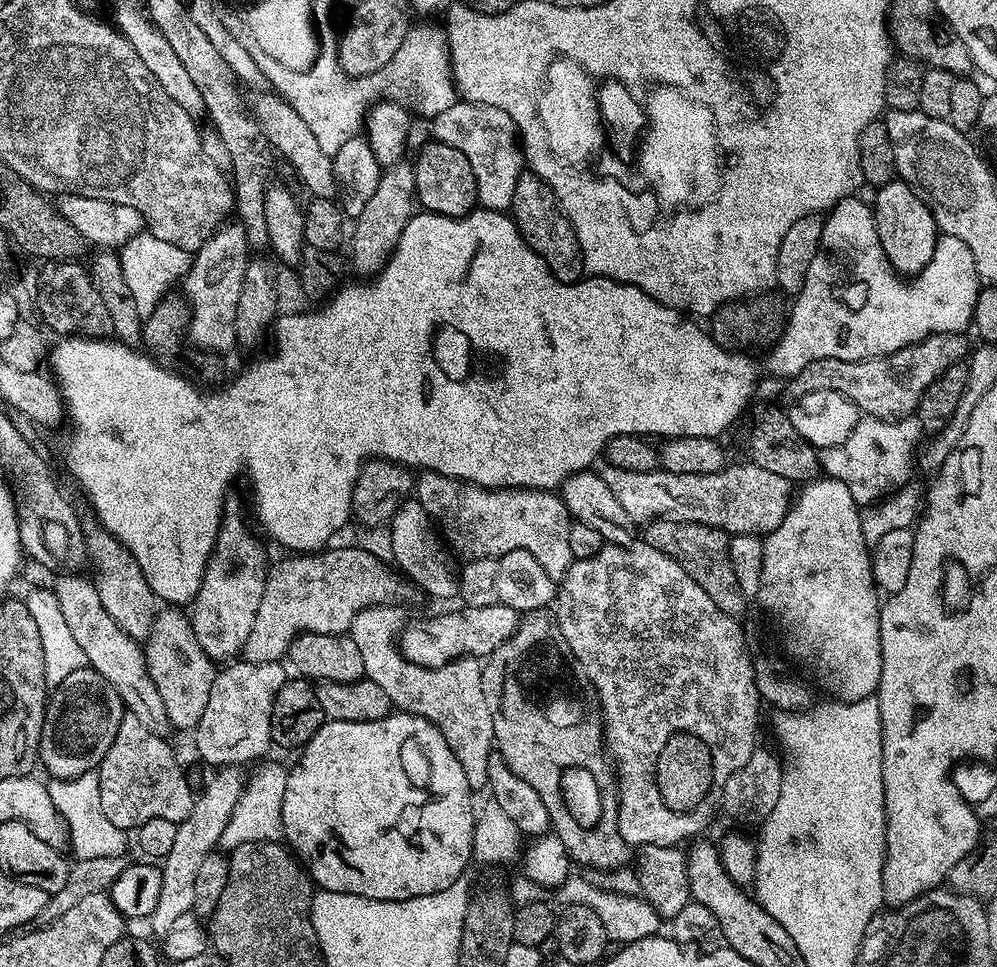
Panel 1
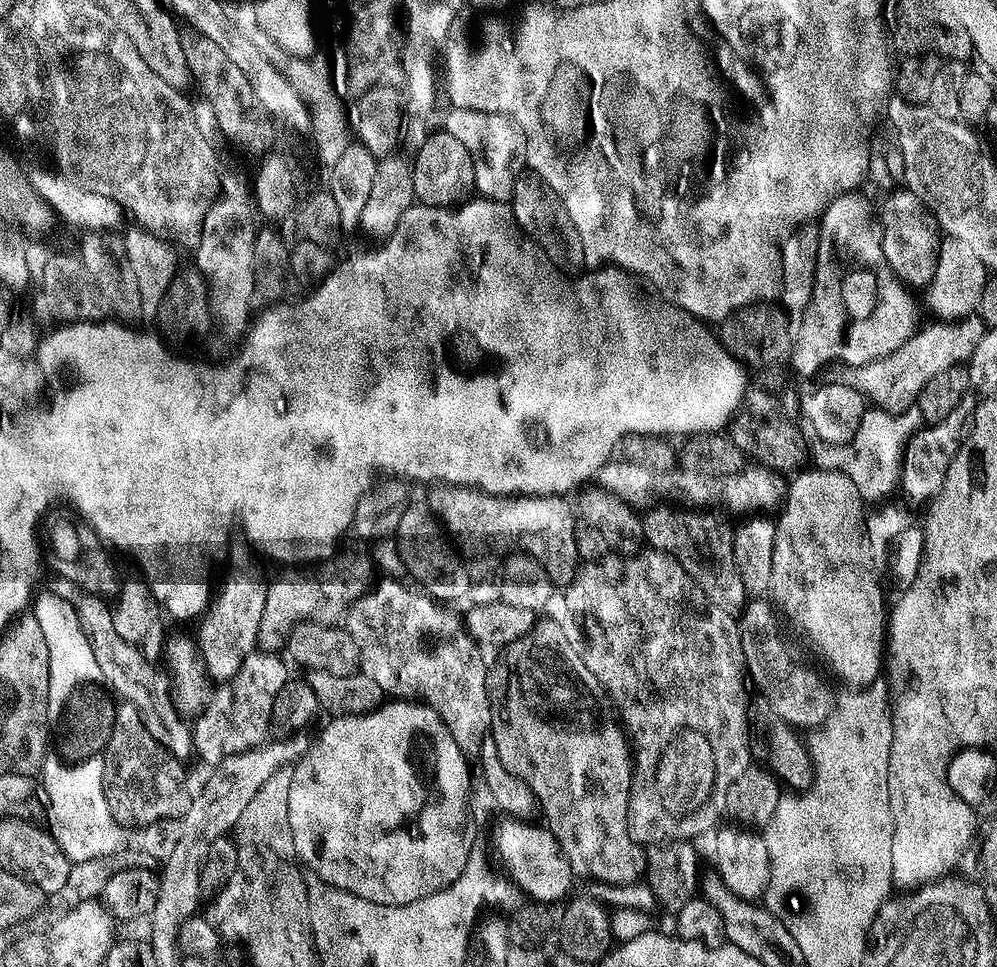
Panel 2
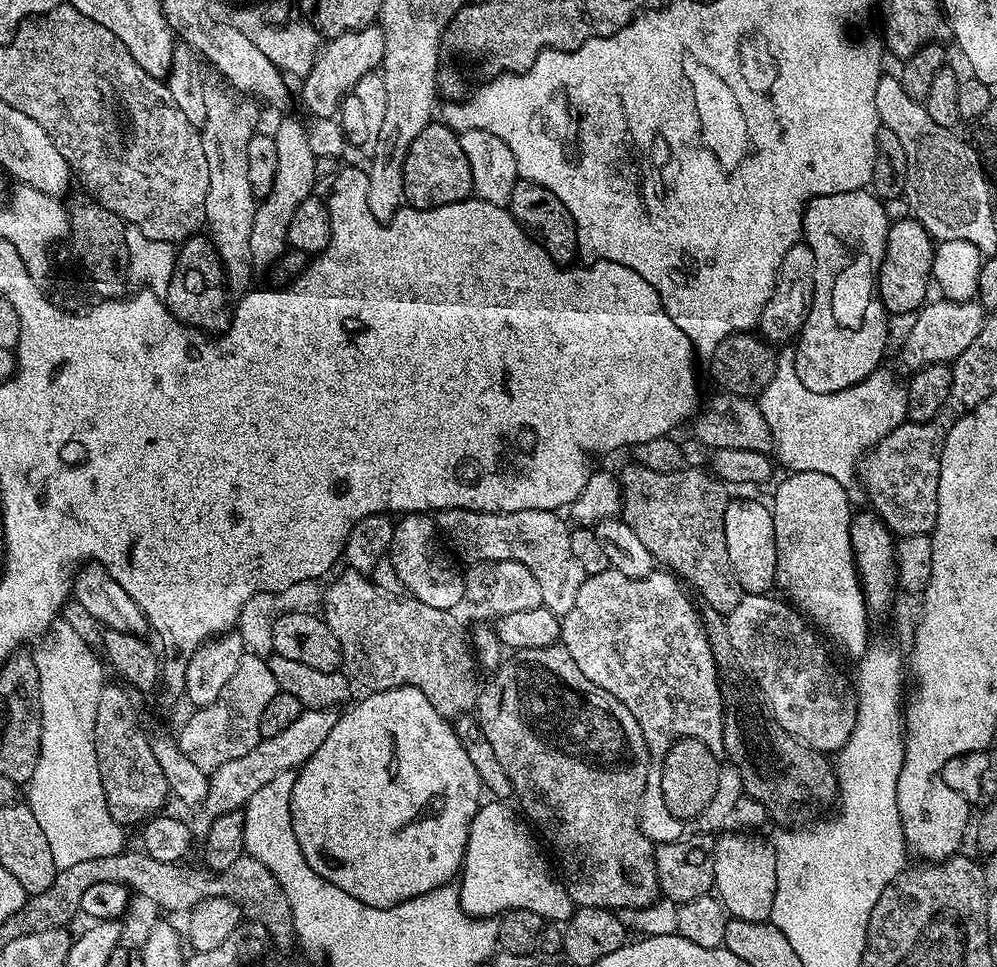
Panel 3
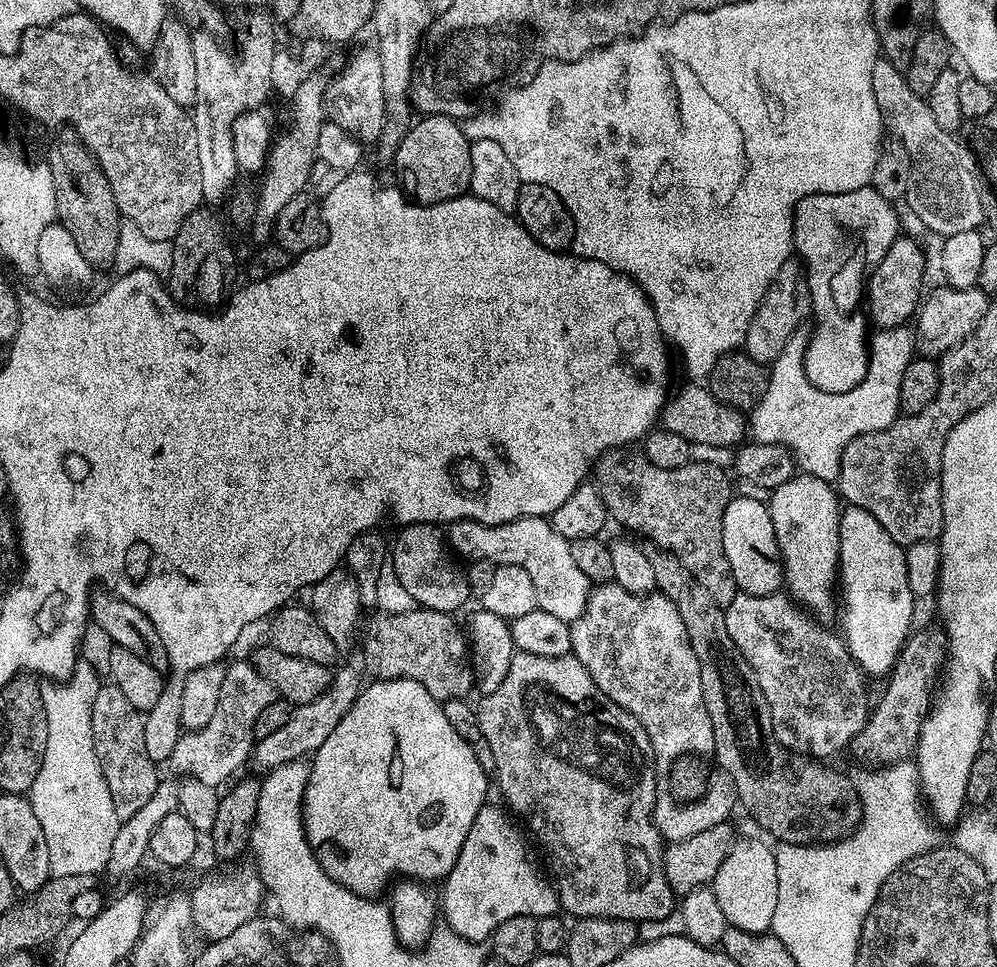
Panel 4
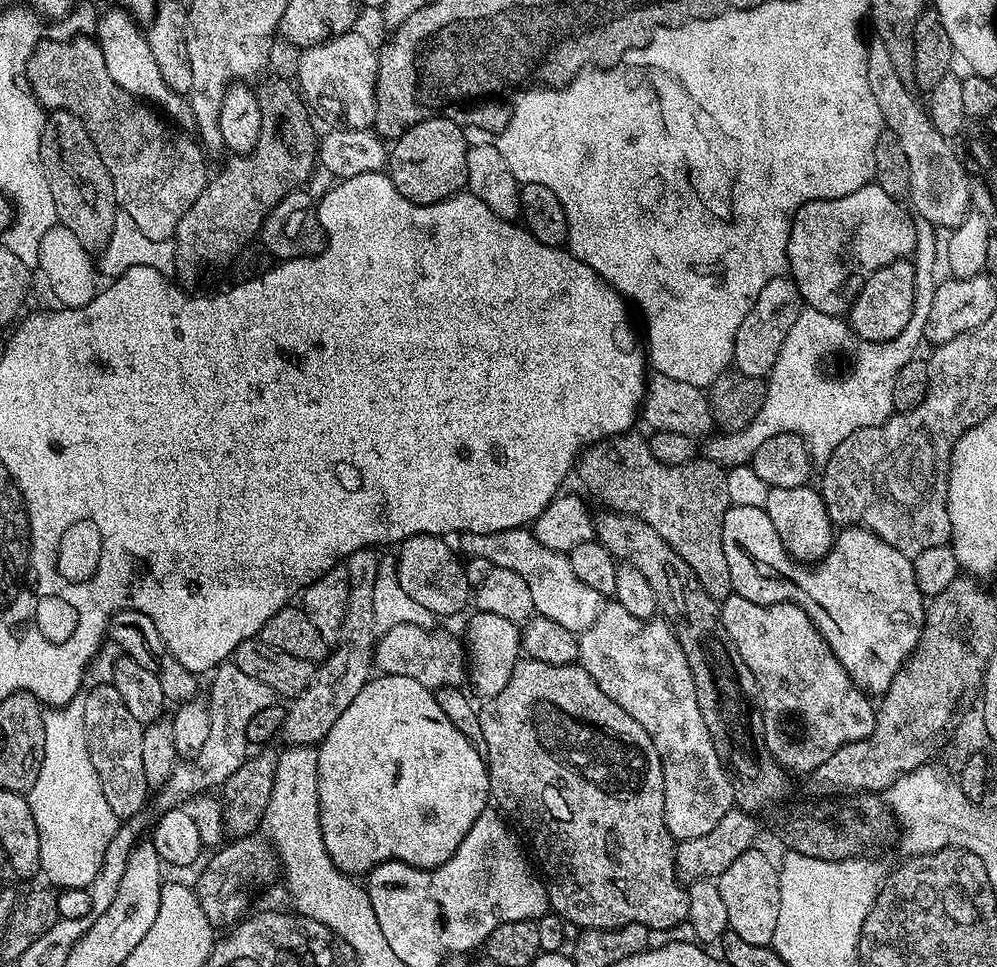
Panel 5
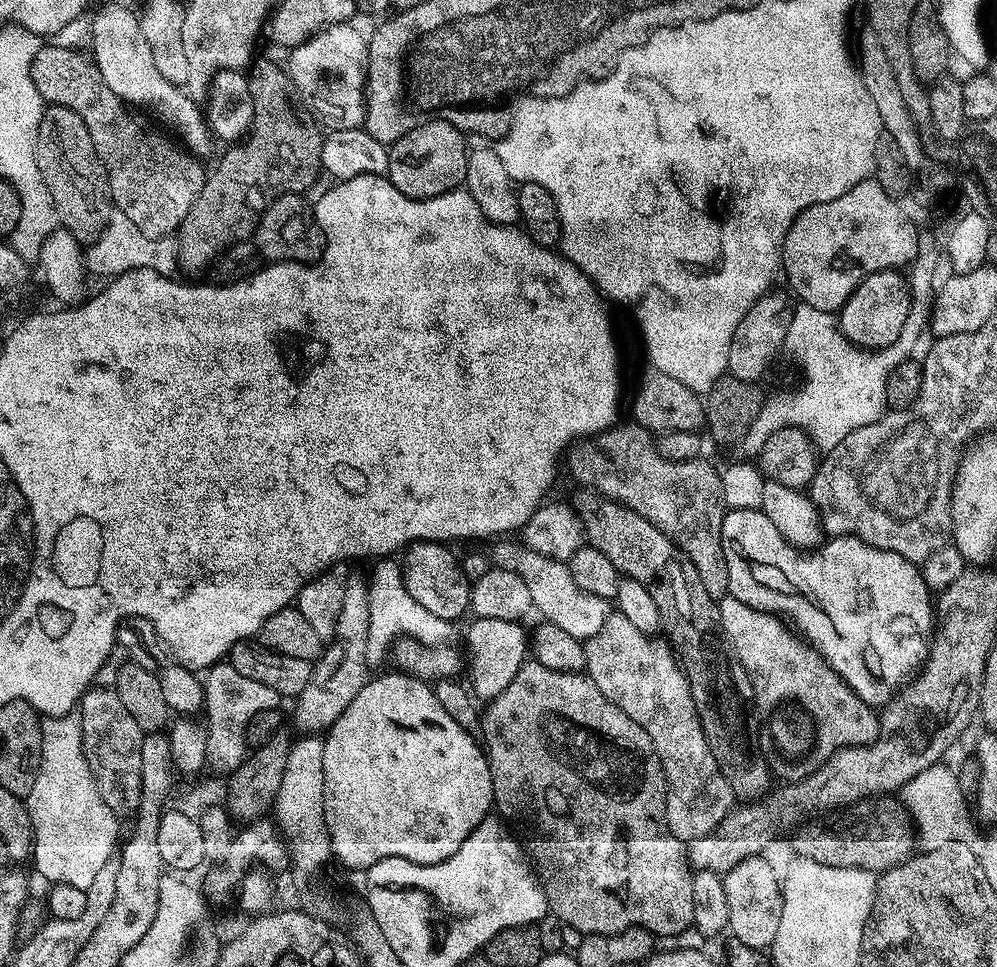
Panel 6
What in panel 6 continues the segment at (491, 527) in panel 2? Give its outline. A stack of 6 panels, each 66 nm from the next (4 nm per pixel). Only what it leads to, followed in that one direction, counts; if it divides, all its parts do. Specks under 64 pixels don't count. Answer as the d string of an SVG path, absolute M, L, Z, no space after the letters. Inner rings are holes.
M502 545L496 560L494 556L495 567L516 572L518 578L526 582L526 587L530 590L533 609L537 613L540 611L547 623L559 626L561 630L566 630L566 634L582 642L587 642L592 636L596 636L602 630L608 616L613 615L613 605L607 600L578 590L578 586L574 586L574 578L570 578L567 563L538 555L523 546L517 548L516 552L514 545Z

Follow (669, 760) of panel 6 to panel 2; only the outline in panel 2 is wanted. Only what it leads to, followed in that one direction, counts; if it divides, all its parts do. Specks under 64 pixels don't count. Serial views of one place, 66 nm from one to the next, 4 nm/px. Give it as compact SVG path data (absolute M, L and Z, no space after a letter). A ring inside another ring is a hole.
M648 550L631 558L609 554L600 560L585 563L577 571L576 577L563 589L563 592L564 616L562 615L562 623L566 642L570 642L570 646L574 646L574 650L578 654L578 658L582 658L586 670L590 670L590 674L594 674L594 678L598 678L601 688L608 693L608 699L612 701L634 747L634 773L632 775L630 806L628 807L628 829L632 839L637 840L641 846L651 846L669 844L675 840L695 841L696 836L702 835L703 832L709 831L708 833L711 833L725 819L728 811L726 796L730 794L730 786L734 786L734 782L738 782L738 778L742 778L742 774L747 772L753 763L752 752L748 749L748 708L744 705L744 692L740 689L742 657L737 617L733 613L724 612L718 606L711 604L702 589L692 581L690 574L686 574L686 570L676 561L676 557L655 550ZM685 728L698 730L710 742L714 754L716 777L714 778L714 790L706 803L692 816L679 817L671 816L666 810L666 806L662 806L662 798L658 798L658 790L656 789L656 771L658 770L658 758L662 758L662 750L668 747L670 737Z

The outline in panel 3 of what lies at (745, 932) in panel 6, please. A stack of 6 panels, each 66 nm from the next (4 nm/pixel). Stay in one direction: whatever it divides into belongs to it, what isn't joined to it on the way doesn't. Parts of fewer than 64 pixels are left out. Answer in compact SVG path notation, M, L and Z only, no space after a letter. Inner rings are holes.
M736 830L732 834L723 833L717 837L714 858L715 882L713 884L717 899L733 919L766 922L772 914L774 890L777 888L777 858L775 847L754 832Z

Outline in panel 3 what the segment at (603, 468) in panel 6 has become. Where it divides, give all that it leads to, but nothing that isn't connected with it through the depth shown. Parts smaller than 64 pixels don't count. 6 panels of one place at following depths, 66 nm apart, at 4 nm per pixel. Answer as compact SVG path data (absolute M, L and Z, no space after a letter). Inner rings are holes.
M631 462L618 472L618 511L626 526L638 534L642 546L650 550L657 565L675 574L689 589L697 588L707 607L726 614L738 606L746 593L738 582L738 574L734 574L734 566L730 566L726 550L724 515L729 489L724 481L706 471L703 467L684 466L678 472L658 473Z

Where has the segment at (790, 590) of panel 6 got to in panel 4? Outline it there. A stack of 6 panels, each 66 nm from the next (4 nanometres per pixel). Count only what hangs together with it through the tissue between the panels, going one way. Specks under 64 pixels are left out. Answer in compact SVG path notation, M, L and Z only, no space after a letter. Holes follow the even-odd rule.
M741 494L733 495L726 506L726 514L722 514L722 546L726 550L726 562L730 562L730 570L734 570L734 582L739 591L751 596L771 596L781 591L784 561L780 559L767 503ZM845 507L840 514L840 570L838 573L838 592L844 595L844 632L842 631L842 639L848 645L848 652L856 660L856 665L860 671L869 677L881 676L887 677L891 673L892 668L896 664L896 659L900 657L900 652L904 648L905 642L908 641L910 633L913 631L912 615L916 612L917 597L912 595L910 582L906 578L906 558L904 557L905 549L898 542L894 542L894 538L890 538L890 534L886 534L886 530L882 530L882 522L878 522L878 518L874 518L874 514L870 514L868 510L861 508Z

